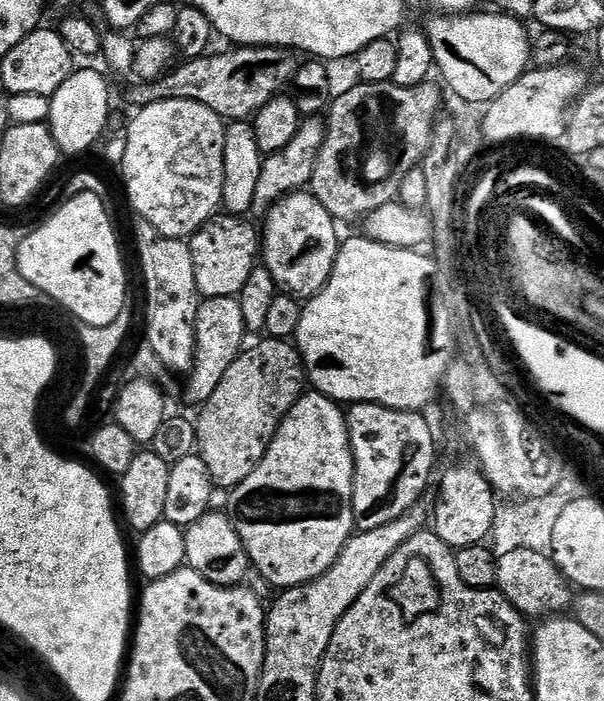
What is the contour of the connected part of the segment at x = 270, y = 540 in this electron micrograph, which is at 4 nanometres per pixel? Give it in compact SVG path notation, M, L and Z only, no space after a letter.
M309 391L300 397L295 406L289 410L287 418L278 426L278 430L274 434L262 462L258 462L254 474L250 474L250 478L246 478L246 482L242 482L238 487L231 489L229 495L232 496L228 500L229 506L232 507L230 509L232 524L238 530L242 542L246 546L251 567L255 571L257 568L276 587L276 590L297 588L303 584L309 584L312 580L317 580L322 574L326 574L326 570L330 570L330 566L336 564L338 554L342 554L346 542L352 539L354 535L356 519L352 513L353 482L354 458L352 457L352 440L348 437L348 417L345 409L337 401L331 400L328 396L323 396L321 392Z

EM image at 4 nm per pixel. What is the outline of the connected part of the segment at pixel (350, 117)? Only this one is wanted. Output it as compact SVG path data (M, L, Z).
M356 82L353 88L346 89L341 96L339 93L333 99L326 113L324 145L318 154L318 162L314 166L310 185L312 195L318 198L318 202L322 202L322 206L326 206L333 220L363 221L379 207L399 197L406 174L410 174L410 170L423 161L432 144L436 125L441 119L440 107L444 104L444 96L440 93L441 85L432 83L425 82L413 88L403 88L391 82L386 84Z

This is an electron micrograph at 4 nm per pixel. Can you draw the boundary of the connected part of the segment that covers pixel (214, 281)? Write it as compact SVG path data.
M217 214L190 237L194 278L198 282L201 297L239 297L242 286L246 286L250 274L258 266L258 253L262 248L257 225L255 228L248 222L247 219L231 214Z

